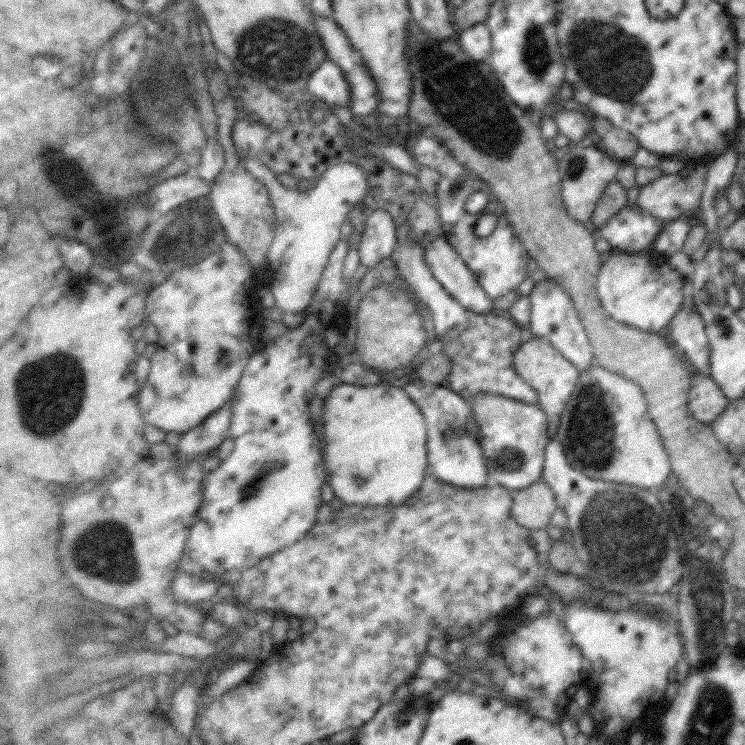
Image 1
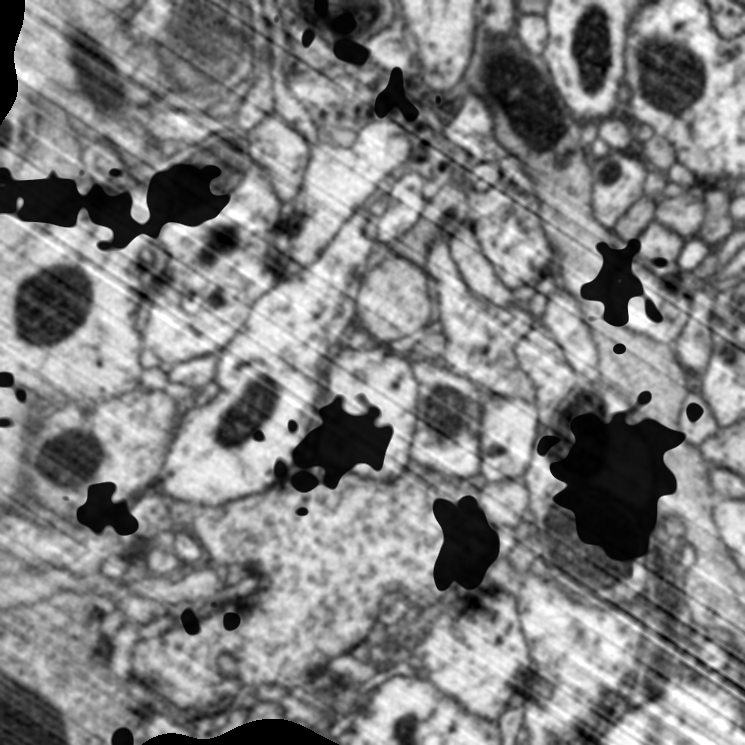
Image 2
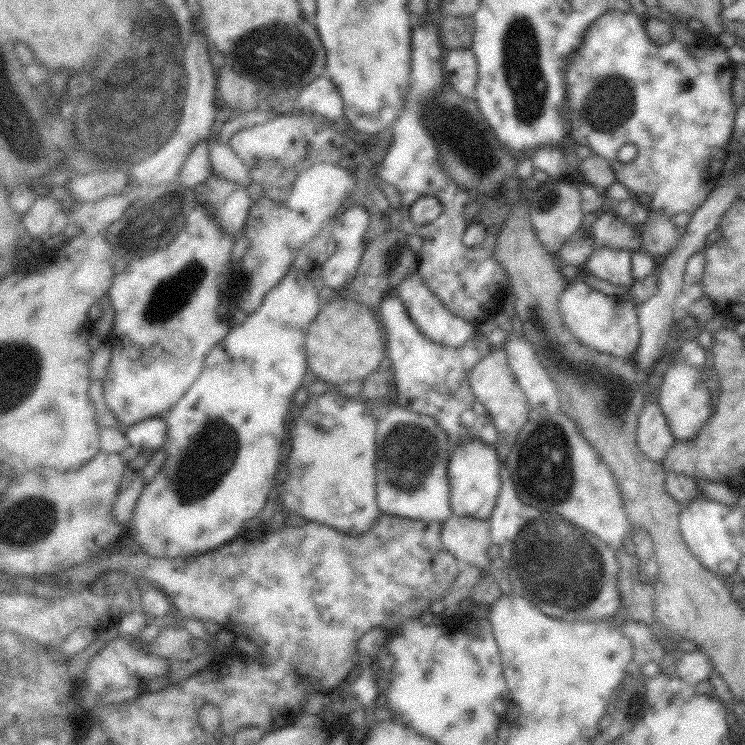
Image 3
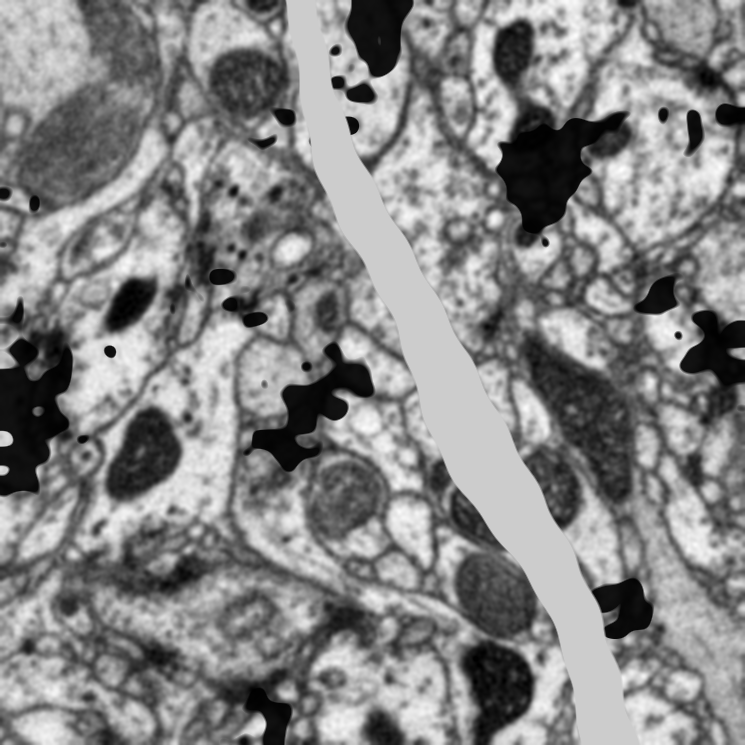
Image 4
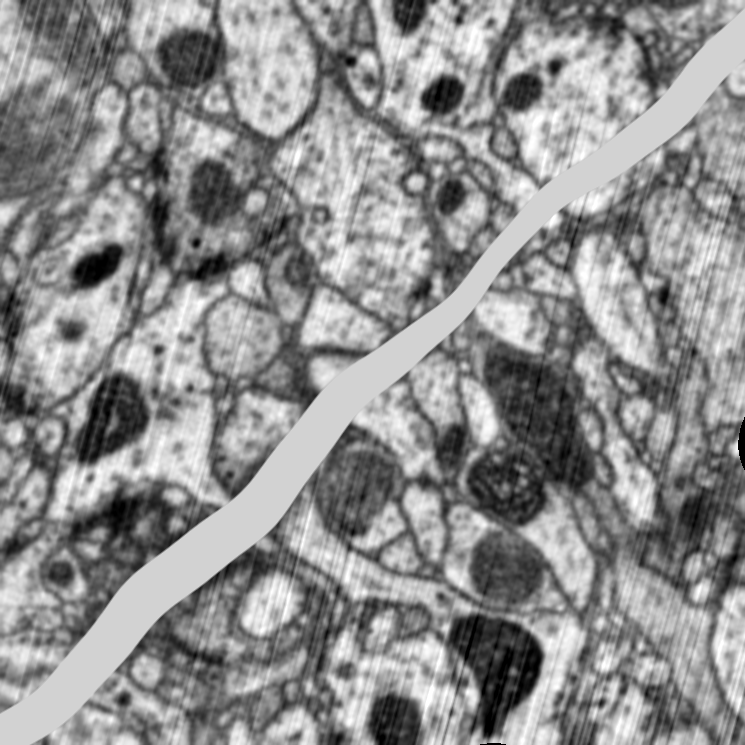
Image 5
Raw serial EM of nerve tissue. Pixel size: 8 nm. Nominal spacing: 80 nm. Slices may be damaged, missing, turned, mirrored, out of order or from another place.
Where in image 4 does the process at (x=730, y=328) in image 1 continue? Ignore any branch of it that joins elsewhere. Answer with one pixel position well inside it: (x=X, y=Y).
(x=683, y=430)

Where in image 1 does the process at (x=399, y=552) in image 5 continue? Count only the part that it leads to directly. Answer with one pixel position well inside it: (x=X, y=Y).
(x=535, y=508)

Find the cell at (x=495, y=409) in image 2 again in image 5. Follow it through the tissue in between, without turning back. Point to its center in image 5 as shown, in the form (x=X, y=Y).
(x=425, y=504)

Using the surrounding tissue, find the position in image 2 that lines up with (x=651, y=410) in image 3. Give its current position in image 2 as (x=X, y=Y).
(x=691, y=394)

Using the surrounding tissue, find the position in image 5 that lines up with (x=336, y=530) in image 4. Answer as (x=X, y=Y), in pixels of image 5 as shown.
(x=349, y=515)

